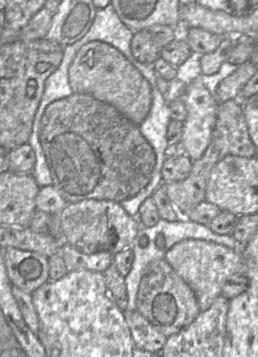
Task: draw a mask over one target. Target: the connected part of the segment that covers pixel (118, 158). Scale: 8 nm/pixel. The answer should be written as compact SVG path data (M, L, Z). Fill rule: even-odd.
M73 93L50 103L40 121L39 142L52 185L67 204L88 199L117 203L130 199L147 186L156 162L155 152L138 125L89 94Z

